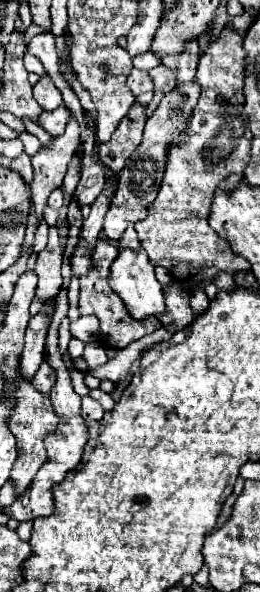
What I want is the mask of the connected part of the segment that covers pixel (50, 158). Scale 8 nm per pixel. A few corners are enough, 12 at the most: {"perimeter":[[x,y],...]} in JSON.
{"perimeter":[[78,123],[32,157],[32,207],[38,221],[50,193],[62,187],[80,145]]}

